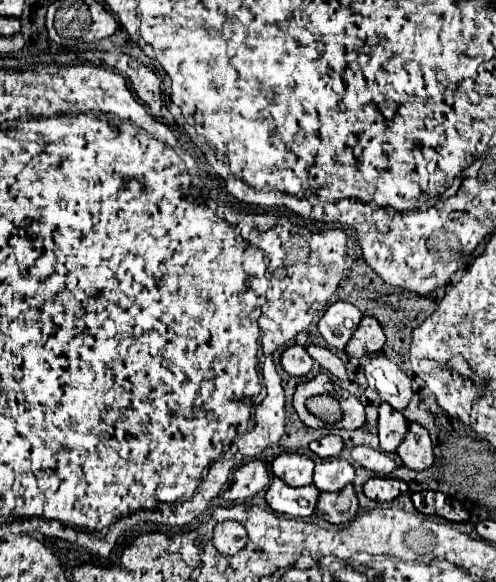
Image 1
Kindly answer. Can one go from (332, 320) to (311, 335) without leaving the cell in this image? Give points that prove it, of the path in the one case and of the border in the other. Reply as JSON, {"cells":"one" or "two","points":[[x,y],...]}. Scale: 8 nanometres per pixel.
{"cells":"two","points":[[328,347],[322,335],[318,332],[318,322],[320,322],[324,312],[334,302],[339,301]]}

